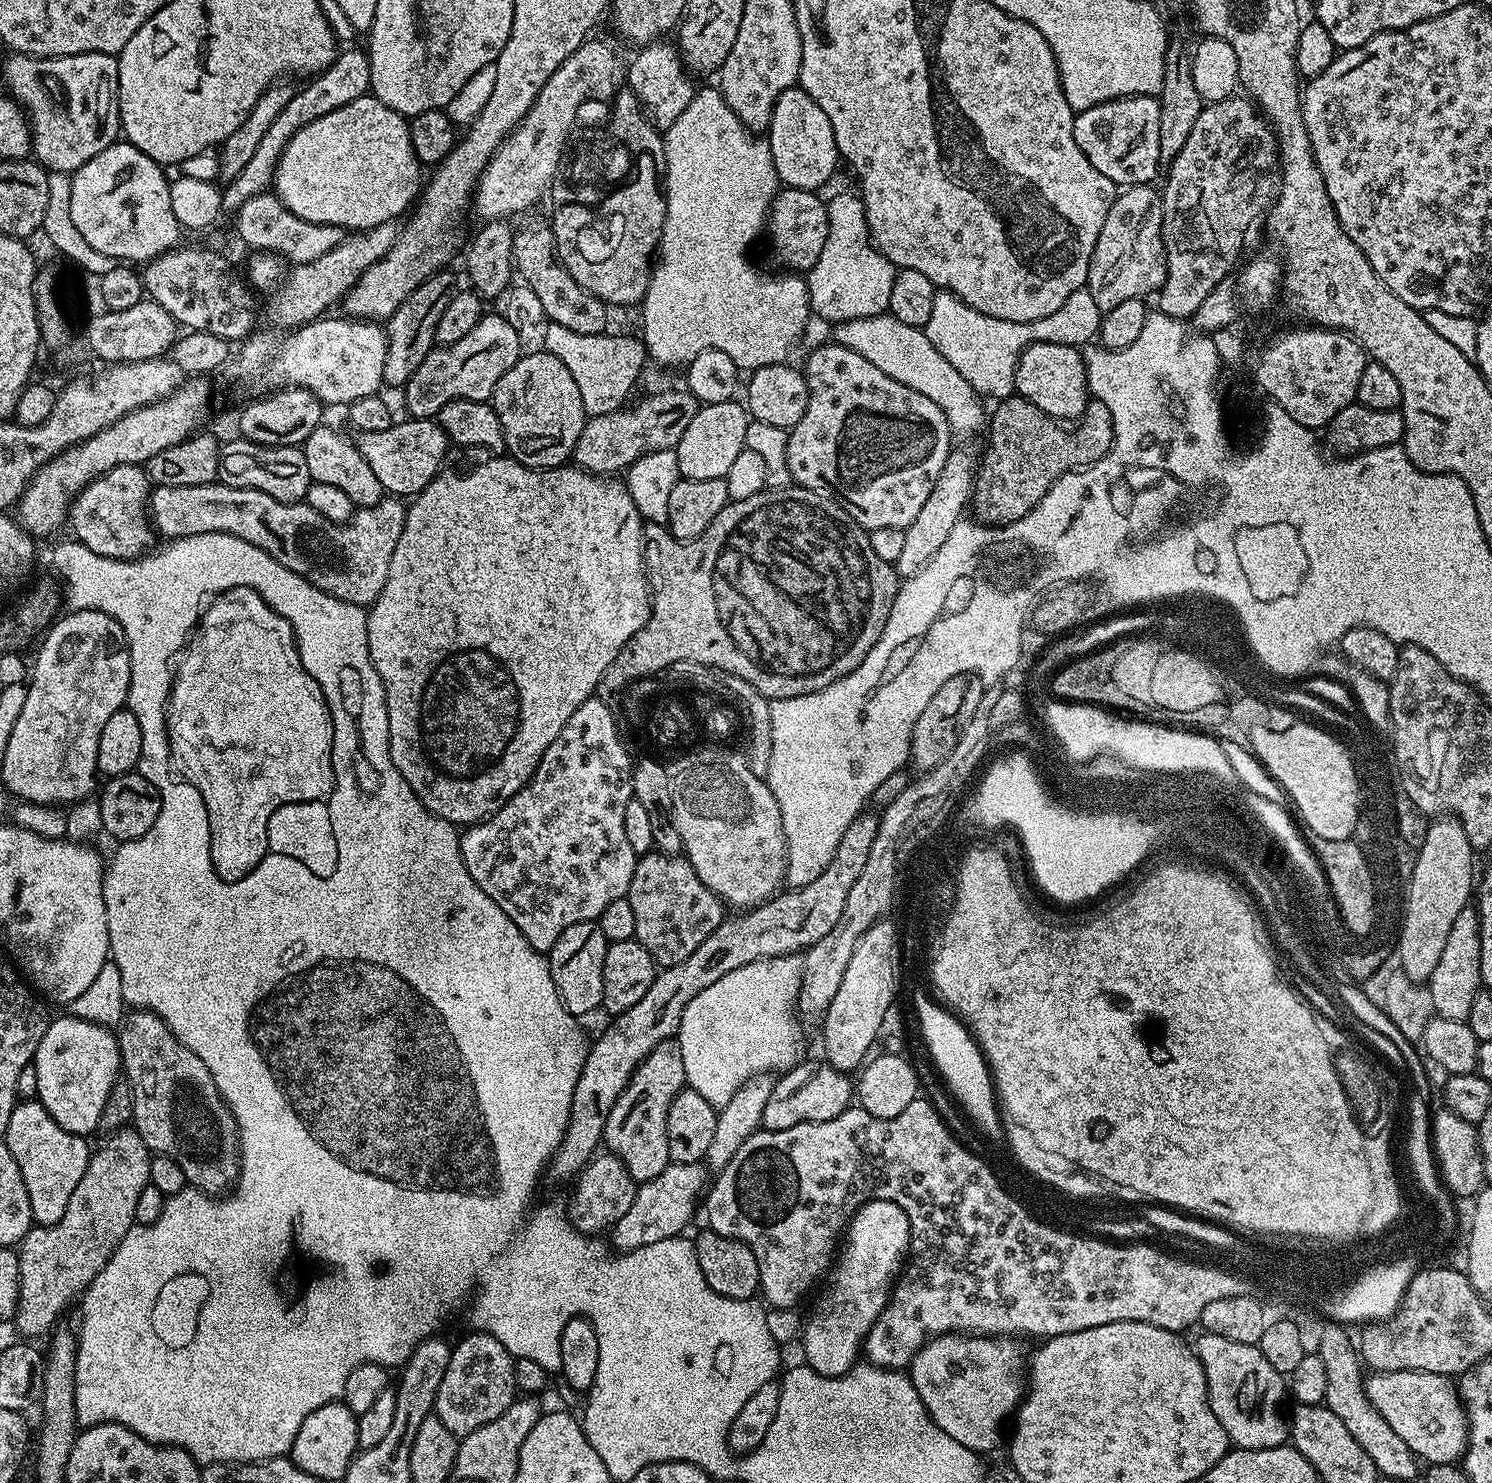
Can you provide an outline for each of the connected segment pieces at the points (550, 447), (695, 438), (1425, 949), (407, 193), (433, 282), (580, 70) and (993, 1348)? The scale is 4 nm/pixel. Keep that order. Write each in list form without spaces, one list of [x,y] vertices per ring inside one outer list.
[[[538,350],[529,354],[521,355],[518,362],[514,362],[514,366],[510,366],[510,370],[506,370],[506,374],[502,374],[502,378],[498,378],[498,386],[494,386],[494,394],[491,398],[491,406],[498,414],[498,418],[502,422],[502,434],[504,435],[504,446],[507,455],[511,459],[516,460],[522,466],[527,468],[559,468],[567,465],[572,460],[572,451],[578,442],[578,434],[582,434],[582,426],[586,419],[586,413],[582,402],[581,391],[578,390],[578,385],[574,382],[573,375],[566,368],[565,363],[560,362],[554,354],[545,350]]]
[[[730,399],[717,404],[705,404],[694,414],[694,419],[691,420],[690,426],[686,426],[674,449],[678,458],[678,470],[683,479],[723,480],[727,477],[730,466],[738,458],[739,452],[745,449],[746,426],[750,419],[745,405],[736,403],[735,399]]]
[[[1436,818],[1426,829],[1426,842],[1422,843],[1417,865],[1414,866],[1411,903],[1407,909],[1407,928],[1403,937],[1402,968],[1411,980],[1417,982],[1426,982],[1434,974],[1434,966],[1438,966],[1438,958],[1442,958],[1442,949],[1446,947],[1446,937],[1450,935],[1450,926],[1454,926],[1454,918],[1469,907],[1471,900],[1468,899],[1474,896],[1474,849],[1460,821]]]
[[[371,94],[314,118],[314,122],[302,126],[302,130],[290,138],[276,167],[274,195],[290,214],[298,214],[298,218],[306,218],[306,222],[345,230],[363,230],[393,223],[397,219],[395,216],[403,217],[413,207],[422,192],[422,165],[414,154],[408,125],[409,121],[402,114],[390,110],[390,106],[378,102]]]
[[[441,270],[434,273],[428,280],[423,282],[411,292],[394,310],[394,314],[386,321],[386,331],[388,333],[388,349],[386,350],[386,366],[384,367],[384,384],[397,384],[403,386],[408,383],[408,379],[422,366],[426,354],[430,354],[436,344],[436,327],[438,318],[442,318],[446,306],[456,297],[458,285],[456,276],[449,270]]]
[[[589,38],[585,40],[574,54],[554,70],[554,74],[542,86],[534,106],[530,106],[527,114],[520,119],[520,124],[508,135],[496,149],[492,160],[486,166],[486,170],[481,172],[479,180],[476,182],[474,193],[474,212],[481,216],[480,220],[487,222],[490,220],[502,220],[513,218],[519,212],[524,212],[527,208],[532,208],[540,199],[545,199],[546,193],[551,189],[552,181],[556,179],[562,161],[566,155],[566,145],[569,143],[570,135],[568,131],[572,128],[572,123],[576,120],[576,111],[583,106],[587,100],[596,100],[599,96],[612,96],[626,84],[626,56],[620,53],[620,48],[612,40],[596,40]]]
[[[949,1334],[936,1336],[923,1344],[912,1359],[910,1375],[918,1390],[918,1398],[928,1411],[928,1417],[954,1442],[962,1442],[966,1450],[977,1454],[992,1452],[1000,1444],[1000,1435],[1004,1432],[1004,1423],[1013,1419],[1026,1391],[1026,1352],[1020,1349],[1021,1341],[999,1334],[977,1336],[975,1334]]]

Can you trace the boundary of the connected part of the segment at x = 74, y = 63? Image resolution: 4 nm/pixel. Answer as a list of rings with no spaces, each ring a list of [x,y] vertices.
[[[87,52],[73,56],[33,58],[9,55],[4,64],[4,84],[24,109],[32,133],[31,155],[48,172],[74,173],[94,154],[102,154],[121,135],[118,102],[118,59]]]

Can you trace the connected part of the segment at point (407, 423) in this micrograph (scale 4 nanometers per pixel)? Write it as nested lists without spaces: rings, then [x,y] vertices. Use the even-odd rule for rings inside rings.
[[[404,418],[401,424],[394,422],[386,430],[359,433],[355,441],[362,458],[370,462],[370,470],[382,482],[385,493],[396,498],[414,498],[433,478],[441,475],[444,455],[450,449],[447,434],[432,418]]]

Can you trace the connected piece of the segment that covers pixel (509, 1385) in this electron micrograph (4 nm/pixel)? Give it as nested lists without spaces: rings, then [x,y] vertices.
[[[472,1330],[469,1333],[469,1336],[455,1341],[450,1354],[450,1366],[446,1366],[446,1374],[442,1374],[442,1386],[438,1386],[438,1398],[434,1409],[434,1415],[442,1422],[442,1426],[446,1426],[446,1430],[450,1430],[450,1434],[457,1438],[469,1436],[471,1432],[478,1430],[478,1426],[486,1426],[486,1422],[494,1422],[494,1418],[498,1418],[498,1414],[510,1407],[518,1396],[514,1382],[516,1360],[506,1350],[506,1346],[502,1346],[502,1342],[498,1342],[498,1338],[494,1338],[488,1332]]]

